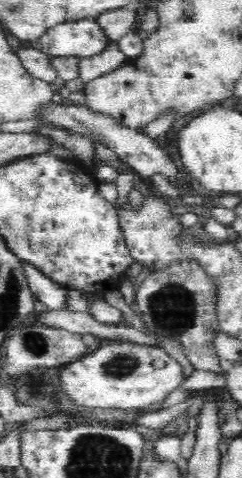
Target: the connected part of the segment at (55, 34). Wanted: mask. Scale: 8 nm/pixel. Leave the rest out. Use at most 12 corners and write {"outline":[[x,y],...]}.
{"outline":[[97,17],[51,26],[38,51],[80,60],[104,52],[111,41]]}

